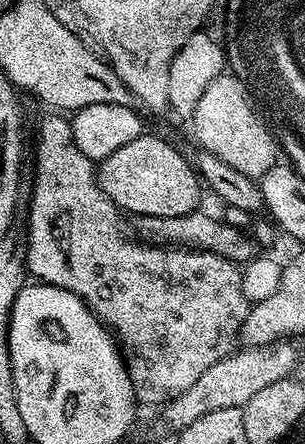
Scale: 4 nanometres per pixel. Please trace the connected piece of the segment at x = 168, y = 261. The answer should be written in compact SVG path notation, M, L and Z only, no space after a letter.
M47 114L39 124L39 133L35 136L35 181L31 184L31 205L27 208L27 236L25 247L27 249L27 271L38 283L52 284L61 290L69 290L77 294L87 304L87 308L96 318L113 333L116 341L126 353L125 363L131 385L135 391L136 401L140 405L156 404L162 406L177 398L177 394L185 394L213 362L228 355L236 347L237 337L240 335L243 323L249 311L249 301L242 292L242 271L240 265L225 257L219 257L215 252L200 250L197 247L186 246L160 246L154 242L144 242L142 239L130 240L123 233L124 213L101 190L97 179L96 165L73 142L70 119L59 114Z

